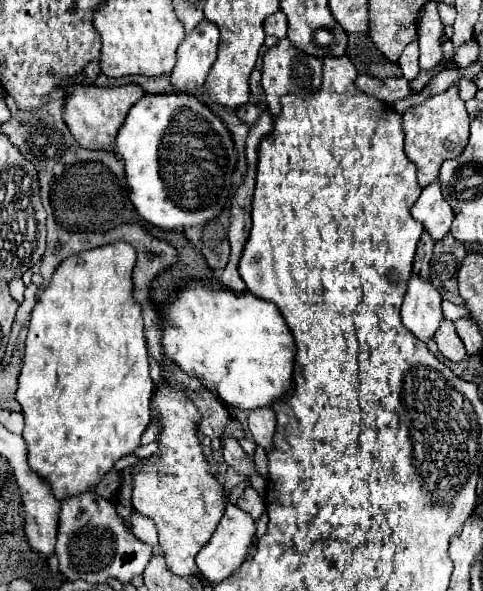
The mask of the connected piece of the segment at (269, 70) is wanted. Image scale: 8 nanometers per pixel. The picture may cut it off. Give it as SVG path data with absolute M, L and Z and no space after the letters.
M286 38L278 42L278 46L270 48L264 54L264 66L262 66L262 88L266 92L268 110L272 116L280 114L280 98L284 94L294 94L298 98L308 98L310 94L316 94L322 86L322 60L310 54L304 54L302 50L296 50Z

